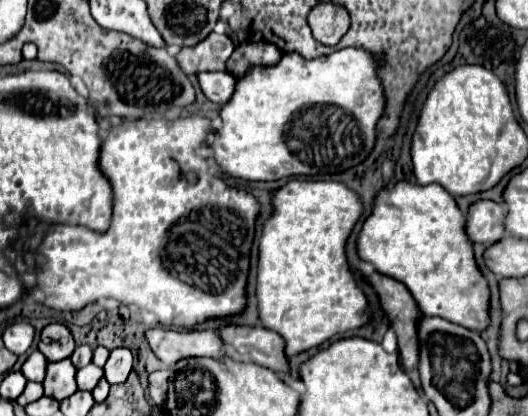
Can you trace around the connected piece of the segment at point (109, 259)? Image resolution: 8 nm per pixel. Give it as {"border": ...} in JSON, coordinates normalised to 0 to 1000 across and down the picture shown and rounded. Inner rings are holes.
{"border":[[[377,279],[331,288],[290,284],[282,293],[263,284],[252,293],[233,288],[214,303],[188,356],[188,409],[214,457],[210,543],[199,558],[176,558],[157,543],[93,538],[81,582],[66,601],[66,611],[81,615],[85,630],[66,639],[66,688],[51,707],[78,697],[85,707],[81,731],[112,750],[146,750],[169,726],[203,712],[233,731],[259,731],[263,740],[290,750],[305,779],[339,788],[362,788],[392,764],[456,750],[464,736],[460,697],[491,490],[472,462],[438,452],[419,428],[403,428],[400,457],[388,375],[369,370],[388,351],[392,313],[396,288]],[[331,361],[343,361],[343,404]]]}

